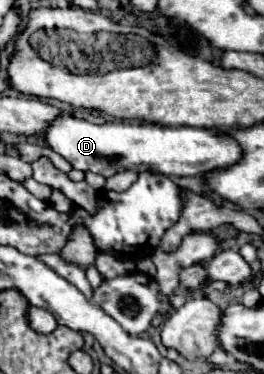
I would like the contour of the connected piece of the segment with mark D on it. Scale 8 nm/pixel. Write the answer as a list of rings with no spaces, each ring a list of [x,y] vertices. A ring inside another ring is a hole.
[[[60,116],[48,126],[48,146],[62,154],[76,170],[112,176],[124,170],[160,172],[166,176],[202,176],[212,170],[234,166],[242,158],[242,146],[230,132],[188,128],[188,126],[160,126],[148,122],[106,122],[102,126],[90,124],[74,116]]]

